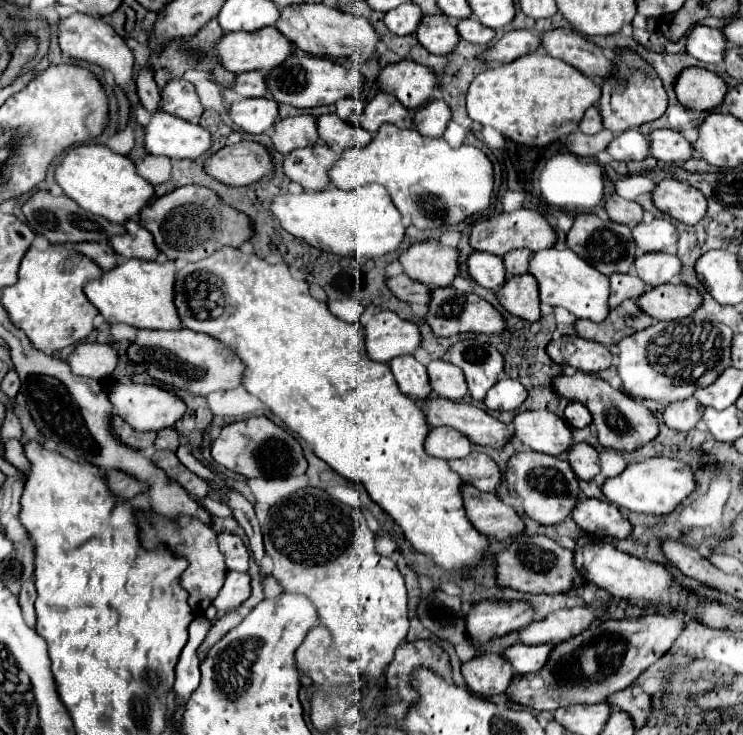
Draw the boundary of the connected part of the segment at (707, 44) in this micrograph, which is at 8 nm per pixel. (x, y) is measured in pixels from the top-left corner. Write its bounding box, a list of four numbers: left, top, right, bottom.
[687,26,727,64]

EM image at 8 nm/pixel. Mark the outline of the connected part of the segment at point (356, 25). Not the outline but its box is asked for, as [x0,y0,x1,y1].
[277,4,381,58]

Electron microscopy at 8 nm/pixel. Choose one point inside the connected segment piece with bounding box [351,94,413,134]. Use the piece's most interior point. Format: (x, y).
(384, 109)

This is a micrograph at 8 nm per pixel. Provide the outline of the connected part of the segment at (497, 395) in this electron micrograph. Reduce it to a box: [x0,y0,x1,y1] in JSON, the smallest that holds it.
[485,378,527,410]

